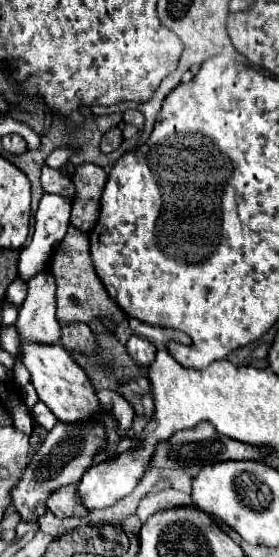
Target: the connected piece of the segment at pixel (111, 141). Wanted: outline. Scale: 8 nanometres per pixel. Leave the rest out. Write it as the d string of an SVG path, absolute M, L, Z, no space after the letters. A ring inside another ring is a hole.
M113 127L109 129L107 133L103 133L103 139L101 139L101 151L103 153L111 153L115 151L123 141L123 131L119 127Z

